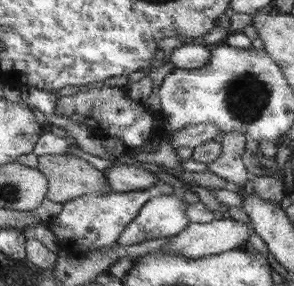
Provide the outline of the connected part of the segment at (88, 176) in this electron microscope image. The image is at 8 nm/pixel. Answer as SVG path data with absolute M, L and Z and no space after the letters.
M66 153L44 155L37 166L49 180L47 198L66 204L70 200L90 193L110 193L106 173L83 157Z

